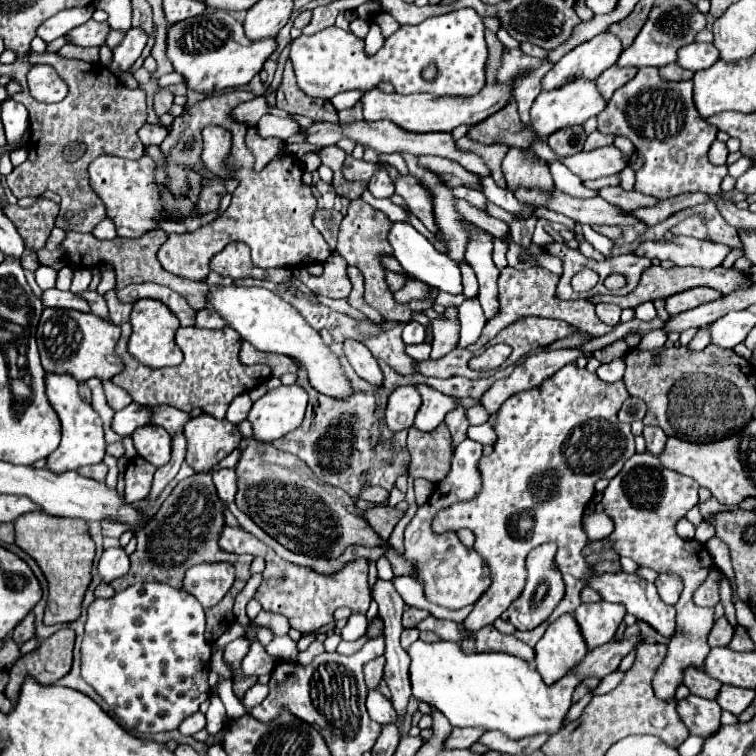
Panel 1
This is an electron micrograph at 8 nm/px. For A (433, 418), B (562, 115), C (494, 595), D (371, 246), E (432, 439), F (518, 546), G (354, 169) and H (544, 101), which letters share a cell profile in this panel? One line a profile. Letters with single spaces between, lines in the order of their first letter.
A
B H
C F
D
E
G

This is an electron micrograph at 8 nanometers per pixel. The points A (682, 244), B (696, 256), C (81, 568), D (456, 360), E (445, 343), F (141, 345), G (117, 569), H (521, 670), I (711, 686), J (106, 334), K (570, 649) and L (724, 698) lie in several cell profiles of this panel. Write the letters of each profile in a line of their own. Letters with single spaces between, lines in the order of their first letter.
A B
C
D
E
F
G
H
I
J
K
L

